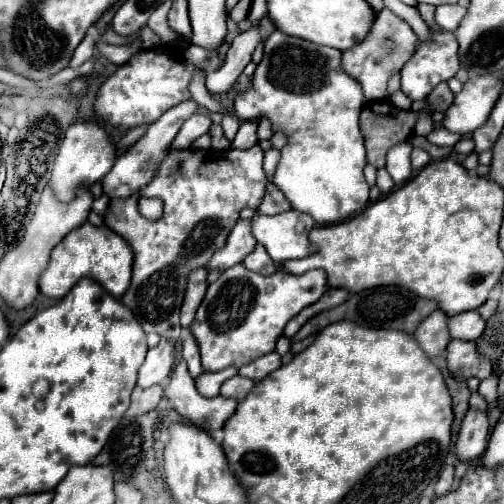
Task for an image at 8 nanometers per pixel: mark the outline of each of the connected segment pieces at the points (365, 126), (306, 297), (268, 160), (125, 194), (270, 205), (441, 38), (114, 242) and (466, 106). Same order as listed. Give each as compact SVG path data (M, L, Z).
M389 100L367 104L361 112L361 134L365 138L367 162L375 168L383 168L389 148L411 138L415 122L415 112L401 110Z
M243 264L223 270L221 276L207 288L197 316L189 326L199 342L203 370L219 372L227 366L239 368L263 354L273 352L285 324L303 308L319 300L325 290L327 274L323 270L309 270L299 276L281 270L271 276L261 276L247 270Z
M275 148L269 150L269 152L265 152L265 172L267 172L267 176L273 176L279 158L281 158L281 152L275 150Z
M187 100L171 110L167 110L157 122L153 122L149 126L149 130L127 150L123 152L117 160L115 160L115 166L113 170L103 178L103 192L113 200L113 198L129 198L133 196L135 192L139 192L151 178L155 178L155 172L159 170L159 164L169 156L171 152L171 140L175 138L175 134L179 132L179 128L183 126L183 122L195 114L197 110L197 104L193 100Z
M269 184L267 186L267 194L265 194L265 198L263 198L263 202L261 202L257 212L259 214L277 214L277 212L287 212L289 208L291 206L285 200L285 196L273 184Z
M433 32L433 42L421 42L419 50L401 70L401 92L407 94L411 100L423 100L427 94L439 84L451 80L459 70L459 56L457 56L457 42L451 32Z
M89 222L81 224L73 232L69 232L57 248L51 252L49 268L39 278L39 290L49 298L63 298L67 292L77 284L79 278L93 278L97 284L101 284L113 298L121 298L127 290L127 284L131 282L131 266L133 266L133 252L129 244L109 230L107 226L93 226Z
M499 74L469 78L463 90L455 94L453 104L447 108L443 128L461 134L477 130L491 114L493 104L501 94L501 88L503 82L499 80Z

